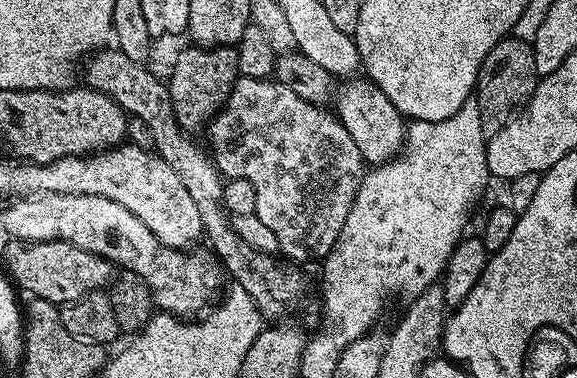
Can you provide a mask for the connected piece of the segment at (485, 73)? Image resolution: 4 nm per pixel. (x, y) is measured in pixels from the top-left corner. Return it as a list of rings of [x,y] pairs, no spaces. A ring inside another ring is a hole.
[[[506,36],[493,46],[477,74],[475,97],[479,108],[480,128],[486,139],[495,136],[525,103],[539,81],[532,43],[528,39]]]

